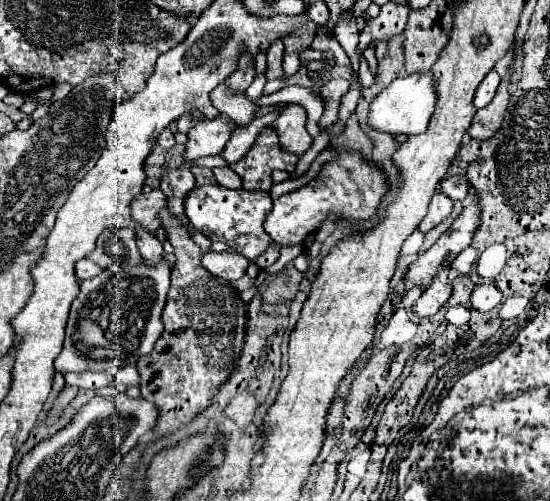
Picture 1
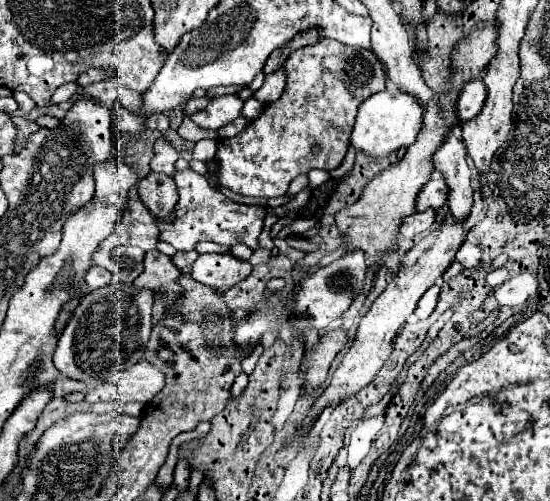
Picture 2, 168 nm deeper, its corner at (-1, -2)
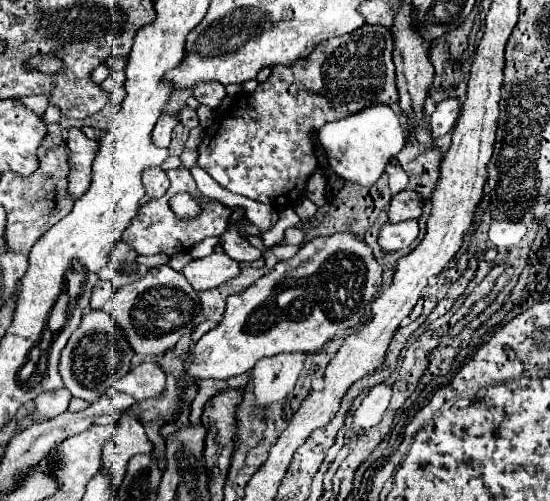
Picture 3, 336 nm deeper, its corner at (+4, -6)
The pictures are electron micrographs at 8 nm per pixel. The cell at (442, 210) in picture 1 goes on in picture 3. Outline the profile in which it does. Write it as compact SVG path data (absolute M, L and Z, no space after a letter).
M404 220L400 224L388 222L382 226L378 242L386 252L392 252L392 250L408 248L416 240L418 234L420 234L418 220Z

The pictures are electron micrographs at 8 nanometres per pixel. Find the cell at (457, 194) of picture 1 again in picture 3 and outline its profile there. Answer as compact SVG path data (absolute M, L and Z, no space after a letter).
M402 190L390 200L388 208L388 220L390 222L402 222L410 218L420 218L424 206L424 198L414 190Z

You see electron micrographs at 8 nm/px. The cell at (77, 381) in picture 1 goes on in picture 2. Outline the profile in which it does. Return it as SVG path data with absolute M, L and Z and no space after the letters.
M59 376L57 382L53 384L53 398L65 398L71 392L87 392L87 384L85 382L77 382L77 380L69 380L65 376Z

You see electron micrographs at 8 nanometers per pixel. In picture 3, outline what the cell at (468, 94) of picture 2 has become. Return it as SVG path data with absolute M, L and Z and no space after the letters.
M448 98L436 104L434 114L430 116L430 128L434 138L442 138L444 134L452 132L456 124L456 116L460 116L460 104L462 104L460 98Z

